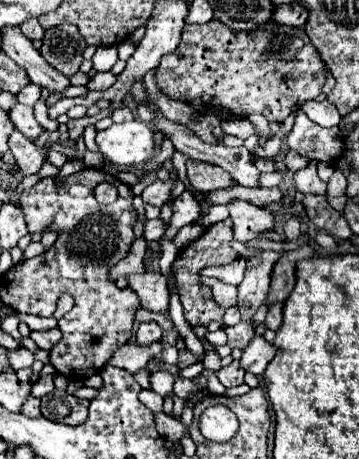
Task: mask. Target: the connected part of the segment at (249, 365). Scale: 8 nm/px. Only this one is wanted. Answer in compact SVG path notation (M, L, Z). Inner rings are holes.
M257 335L243 349L241 369L247 373L253 373L253 375L261 375L265 371L265 367L269 365L269 361L275 357L275 353L277 353L275 347L271 343L267 343L261 335Z

